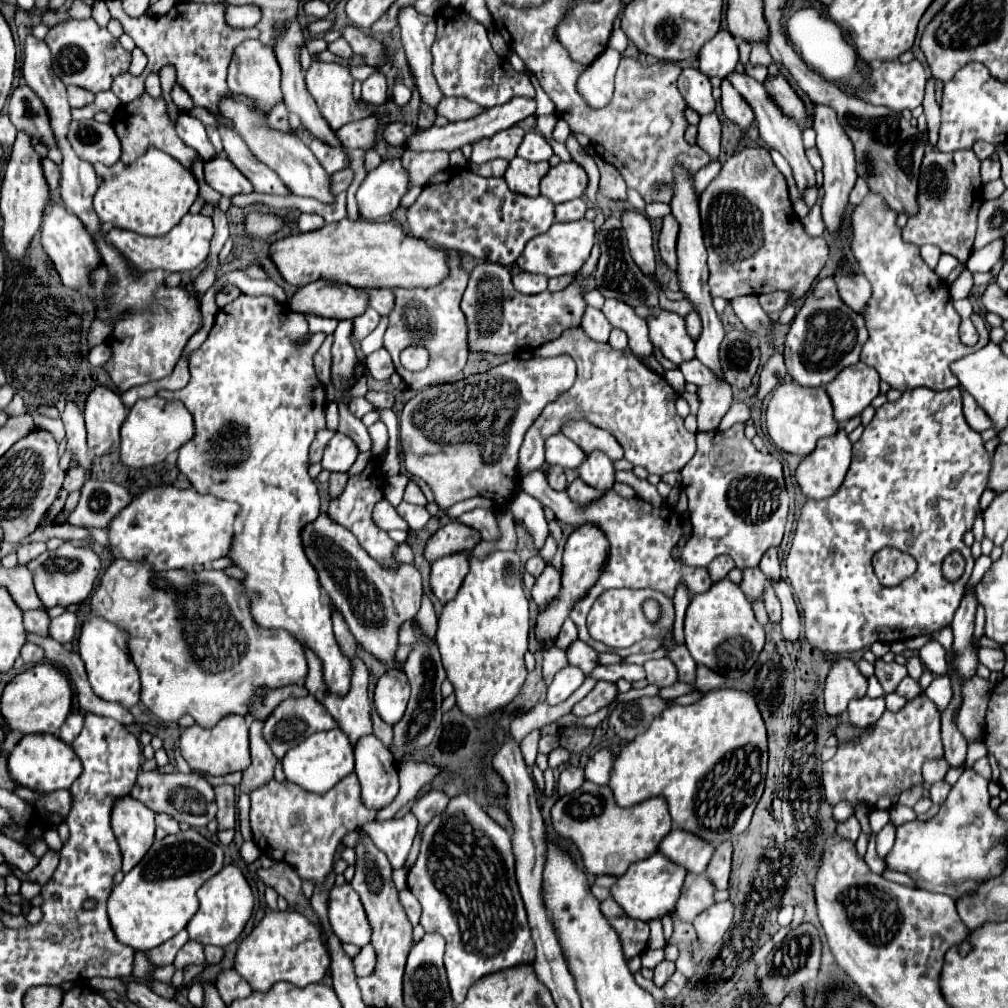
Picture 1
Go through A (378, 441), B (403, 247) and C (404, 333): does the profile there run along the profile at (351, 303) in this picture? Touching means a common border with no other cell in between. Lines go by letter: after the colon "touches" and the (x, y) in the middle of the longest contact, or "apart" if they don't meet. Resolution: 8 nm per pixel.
A: apart
B: touches (332, 282)
C: apart

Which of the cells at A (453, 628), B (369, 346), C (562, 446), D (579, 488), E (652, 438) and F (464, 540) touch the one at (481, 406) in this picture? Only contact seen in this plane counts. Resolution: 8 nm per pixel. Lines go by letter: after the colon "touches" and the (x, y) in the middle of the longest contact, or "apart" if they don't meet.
A: touches (490, 552)
B: apart
C: apart
D: apart
E: touches (549, 403)
F: touches (475, 545)

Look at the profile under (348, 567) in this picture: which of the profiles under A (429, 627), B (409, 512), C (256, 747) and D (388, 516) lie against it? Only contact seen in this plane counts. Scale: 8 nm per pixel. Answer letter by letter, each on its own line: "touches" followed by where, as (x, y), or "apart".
A: touches (419, 607)
B: apart
C: apart
D: apart

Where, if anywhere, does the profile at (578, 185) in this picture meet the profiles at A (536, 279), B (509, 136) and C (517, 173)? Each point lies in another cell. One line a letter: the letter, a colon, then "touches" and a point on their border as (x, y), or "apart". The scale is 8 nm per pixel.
A: apart
B: apart
C: touches (541, 180)

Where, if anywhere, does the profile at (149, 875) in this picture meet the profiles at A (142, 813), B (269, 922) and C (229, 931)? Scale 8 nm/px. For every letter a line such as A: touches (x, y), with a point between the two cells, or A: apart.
A: touches (142, 858)
B: apart
C: touches (198, 898)

